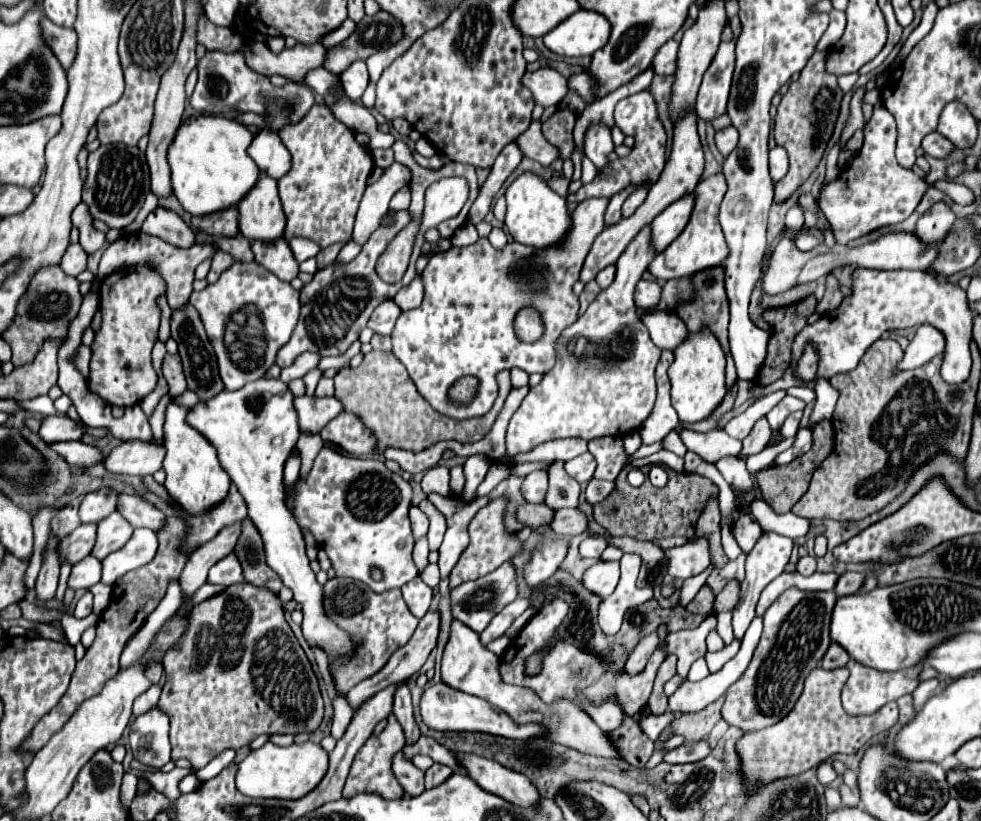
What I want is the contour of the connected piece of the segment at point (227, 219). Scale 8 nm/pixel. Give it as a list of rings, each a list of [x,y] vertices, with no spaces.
[[[235,206],[221,210],[219,214],[207,214],[207,218],[193,218],[191,222],[193,222],[193,228],[199,228],[213,238],[239,234],[239,214]]]

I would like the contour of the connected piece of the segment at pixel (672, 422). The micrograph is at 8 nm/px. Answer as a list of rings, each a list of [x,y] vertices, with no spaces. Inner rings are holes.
[[[663,350],[659,366],[657,366],[657,402],[653,412],[649,414],[647,422],[641,426],[641,440],[643,444],[655,444],[661,438],[667,436],[669,430],[675,430],[679,424],[677,412],[671,406],[669,400],[669,378],[667,378],[667,368],[673,362],[673,352]]]

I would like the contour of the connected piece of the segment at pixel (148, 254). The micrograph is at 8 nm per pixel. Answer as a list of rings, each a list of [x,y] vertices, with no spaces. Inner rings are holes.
[[[131,232],[123,238],[119,238],[117,242],[109,244],[103,252],[103,258],[99,262],[99,274],[97,278],[103,280],[109,274],[113,274],[115,270],[123,270],[127,266],[135,266],[135,264],[149,264],[151,268],[155,268],[155,272],[165,280],[167,286],[167,300],[171,308],[179,308],[185,306],[189,300],[189,294],[193,292],[193,270],[197,268],[197,264],[201,264],[203,260],[211,258],[219,248],[215,244],[195,244],[189,250],[181,250],[177,246],[171,246],[169,242],[163,242],[155,236],[143,234],[143,232]]]

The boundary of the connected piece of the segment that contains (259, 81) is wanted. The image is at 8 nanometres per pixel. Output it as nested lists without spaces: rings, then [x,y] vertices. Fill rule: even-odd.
[[[207,52],[205,58],[197,64],[199,80],[193,96],[189,98],[193,110],[221,114],[227,110],[239,112],[255,112],[265,118],[265,128],[269,132],[283,130],[283,126],[291,126],[301,122],[307,116],[307,110],[315,106],[313,90],[305,82],[287,82],[283,86],[273,86],[265,74],[251,70],[239,52],[223,54],[223,52]]]

